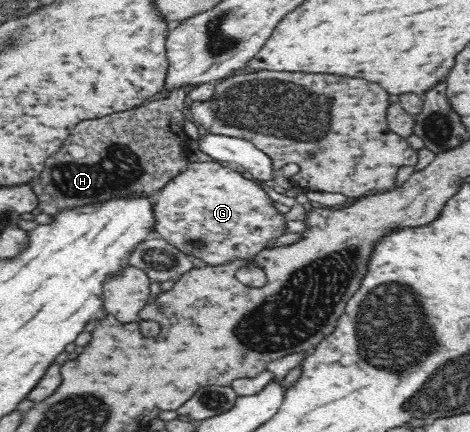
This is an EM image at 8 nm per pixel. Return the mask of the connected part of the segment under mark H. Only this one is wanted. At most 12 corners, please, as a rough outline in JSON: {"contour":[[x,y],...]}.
{"contour":[[189,86],[80,121],[34,178],[41,214],[155,197],[187,170]]}

